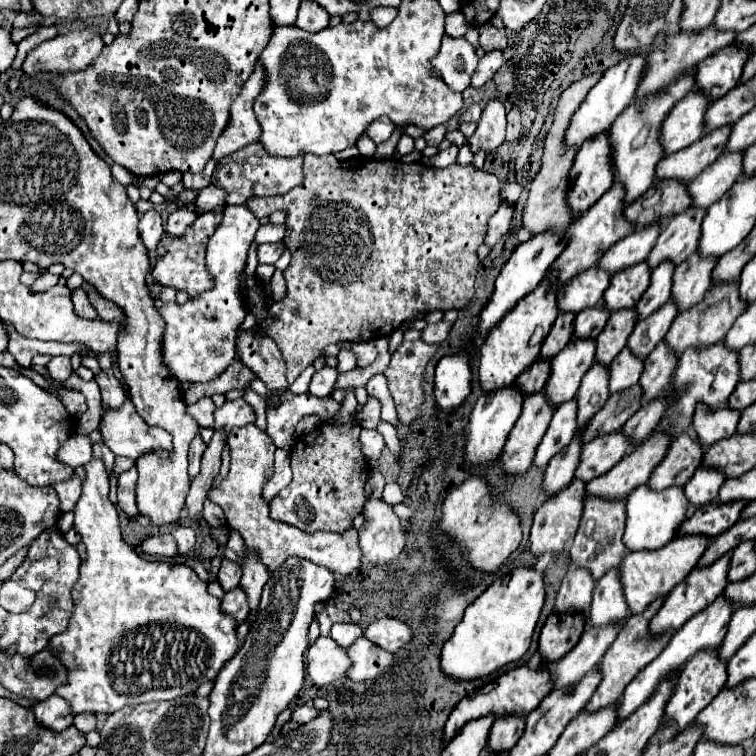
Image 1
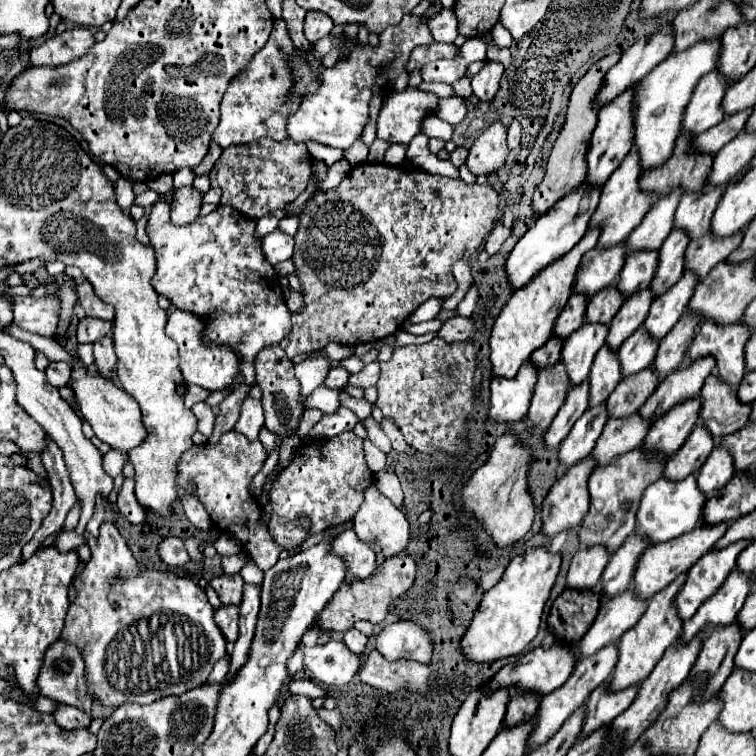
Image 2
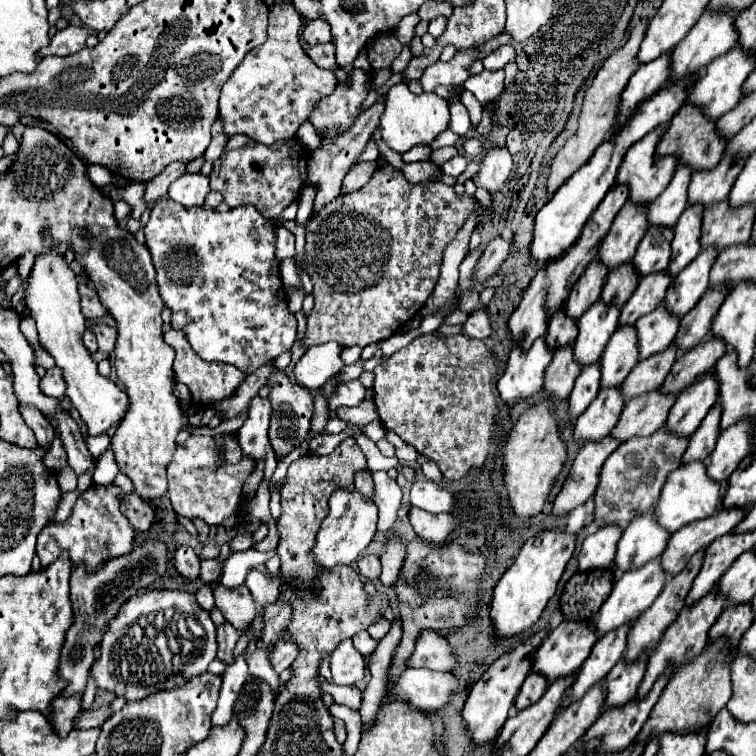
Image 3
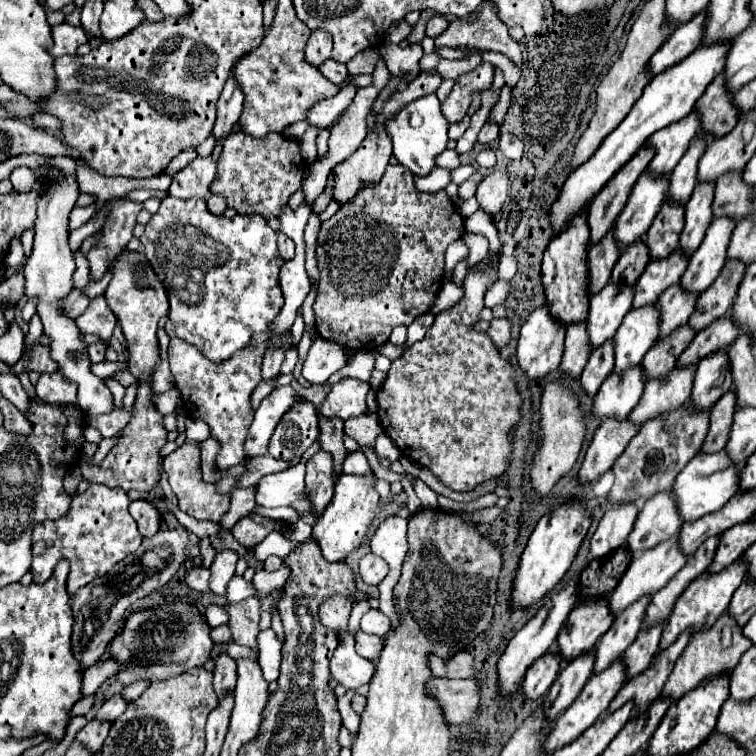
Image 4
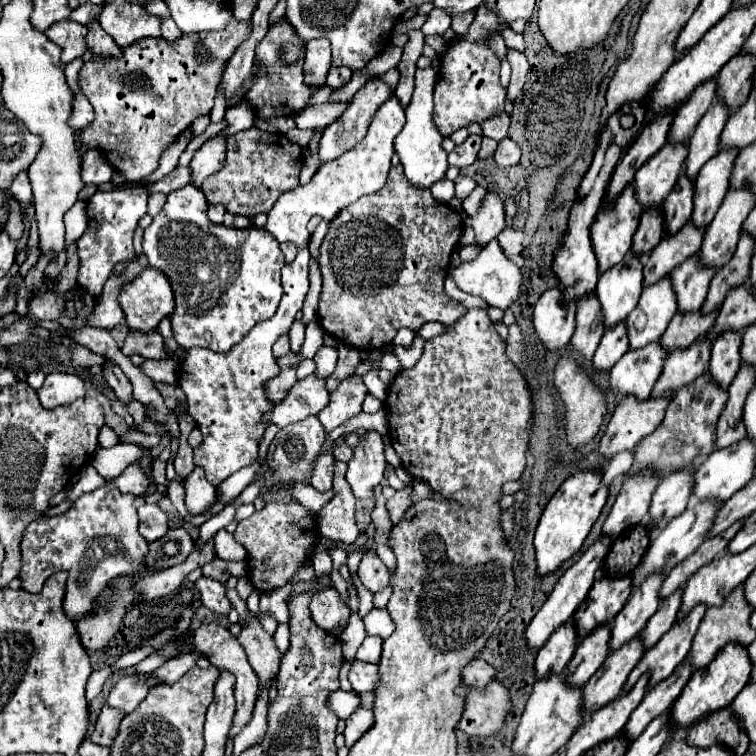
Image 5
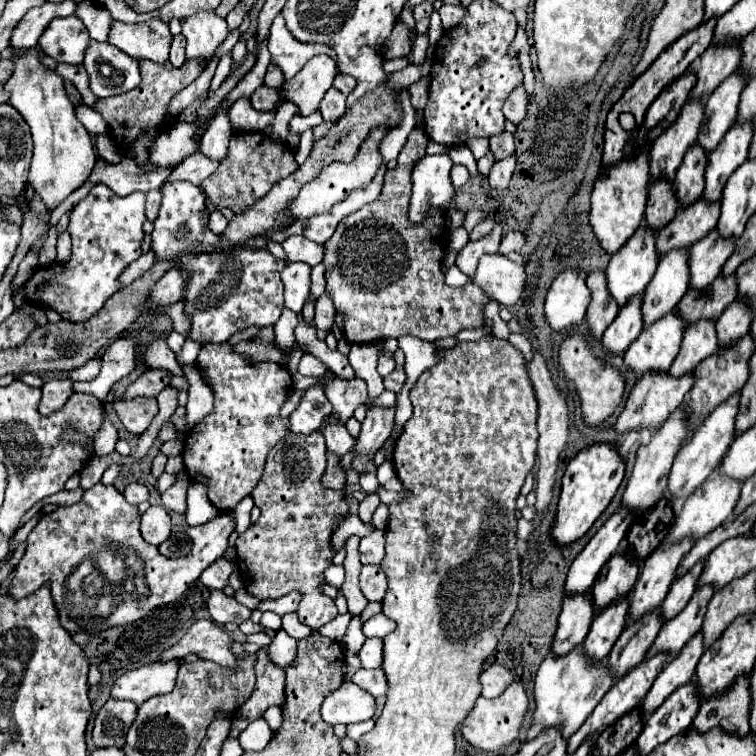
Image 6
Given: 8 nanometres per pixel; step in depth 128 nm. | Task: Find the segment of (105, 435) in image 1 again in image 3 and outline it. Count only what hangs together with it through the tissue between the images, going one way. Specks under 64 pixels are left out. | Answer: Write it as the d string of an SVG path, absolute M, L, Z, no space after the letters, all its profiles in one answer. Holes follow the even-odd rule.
M58 246L48 248L48 252L42 252L36 256L36 262L30 270L30 276L26 280L26 306L30 308L30 316L36 320L38 326L38 336L40 336L40 346L56 360L56 366L62 370L62 378L68 384L66 396L72 400L74 408L80 412L82 420L88 424L88 434L90 436L98 436L102 432L108 432L110 426L116 426L120 422L120 418L126 414L128 410L128 396L110 380L98 374L96 370L96 362L92 360L92 354L86 350L82 336L86 330L86 318L80 312L80 298L78 298L78 280L76 274L72 272L72 268L68 266L66 258L58 252Z

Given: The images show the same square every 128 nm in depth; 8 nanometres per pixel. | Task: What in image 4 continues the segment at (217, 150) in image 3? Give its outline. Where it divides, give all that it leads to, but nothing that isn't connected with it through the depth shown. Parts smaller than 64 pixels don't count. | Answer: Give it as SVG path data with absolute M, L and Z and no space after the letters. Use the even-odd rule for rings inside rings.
M230 72L226 86L216 104L216 124L214 124L216 138L228 134L232 130L234 122L238 122L240 112L242 112L242 102L244 102L244 92L242 92L240 84L236 82L234 72Z

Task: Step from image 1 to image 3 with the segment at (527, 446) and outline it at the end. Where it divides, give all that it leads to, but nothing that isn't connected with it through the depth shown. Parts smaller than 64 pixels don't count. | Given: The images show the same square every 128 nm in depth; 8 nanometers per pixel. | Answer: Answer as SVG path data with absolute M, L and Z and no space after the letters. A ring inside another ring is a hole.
M566 344L564 348L558 348L554 352L554 360L546 370L546 380L544 380L544 390L560 400L564 400L566 396L570 396L574 380L578 378L582 366L576 364L574 352L572 352L572 344Z

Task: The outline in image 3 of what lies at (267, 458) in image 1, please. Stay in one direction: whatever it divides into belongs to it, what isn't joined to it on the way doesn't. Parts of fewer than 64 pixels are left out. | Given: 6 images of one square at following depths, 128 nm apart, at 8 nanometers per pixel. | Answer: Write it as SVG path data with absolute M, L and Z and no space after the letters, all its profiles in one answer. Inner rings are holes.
M192 434L184 444L180 444L168 464L168 496L178 514L194 520L200 518L208 526L218 526L226 518L236 514L236 506L242 496L242 486L246 478L254 470L254 460L244 456L238 464L224 462L218 468L218 460L224 458L214 448L214 440L210 436ZM368 554L368 556L362 556L358 560L358 568L360 568L360 574L364 578L370 578L370 580L376 580L382 572L382 566L380 566L380 558L374 556L374 554Z

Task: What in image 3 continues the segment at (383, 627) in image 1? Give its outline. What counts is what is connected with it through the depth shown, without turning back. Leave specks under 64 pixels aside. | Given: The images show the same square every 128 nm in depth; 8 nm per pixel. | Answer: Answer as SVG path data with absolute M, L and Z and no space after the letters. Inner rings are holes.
M424 632L416 642L416 650L408 660L410 666L430 668L438 672L452 672L458 664L458 656L452 652L448 640L434 632Z

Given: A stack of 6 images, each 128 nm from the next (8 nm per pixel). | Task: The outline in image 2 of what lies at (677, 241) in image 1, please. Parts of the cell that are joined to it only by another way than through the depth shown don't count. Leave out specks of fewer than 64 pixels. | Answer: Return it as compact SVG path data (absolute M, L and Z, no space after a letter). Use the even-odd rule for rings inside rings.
M706 184L700 192L684 192L676 210L676 228L684 228L690 238L700 238L710 230L712 214L726 190L726 184Z

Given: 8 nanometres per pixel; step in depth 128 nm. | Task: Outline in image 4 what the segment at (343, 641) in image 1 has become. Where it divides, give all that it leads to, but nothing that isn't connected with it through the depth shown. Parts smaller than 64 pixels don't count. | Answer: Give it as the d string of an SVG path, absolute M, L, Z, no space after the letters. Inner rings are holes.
M358 632L356 634L356 652L362 656L362 658L368 658L368 660L378 660L380 652L384 648L384 638L380 636L370 636L366 632Z

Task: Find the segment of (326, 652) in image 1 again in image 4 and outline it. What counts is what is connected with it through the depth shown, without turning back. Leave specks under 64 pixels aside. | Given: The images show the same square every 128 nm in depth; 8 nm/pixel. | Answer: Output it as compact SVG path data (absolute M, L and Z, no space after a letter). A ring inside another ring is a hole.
M266 628L266 630L260 632L260 636L258 636L258 646L260 646L258 664L260 664L262 672L264 672L264 680L266 680L266 682L278 680L282 644L280 644L280 640L276 638L276 634L272 632L272 628ZM348 632L340 634L340 644L330 660L332 678L346 688L360 688L374 676L374 664L354 650L354 636Z

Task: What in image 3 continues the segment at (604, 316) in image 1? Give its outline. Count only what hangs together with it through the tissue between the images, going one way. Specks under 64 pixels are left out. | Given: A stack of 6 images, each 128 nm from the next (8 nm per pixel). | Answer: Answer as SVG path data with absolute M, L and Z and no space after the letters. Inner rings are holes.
M632 262L620 264L618 268L610 270L606 284L602 288L602 300L606 304L620 304L620 306L626 304L626 300L632 296L632 292L638 286L638 280L640 276L634 270Z

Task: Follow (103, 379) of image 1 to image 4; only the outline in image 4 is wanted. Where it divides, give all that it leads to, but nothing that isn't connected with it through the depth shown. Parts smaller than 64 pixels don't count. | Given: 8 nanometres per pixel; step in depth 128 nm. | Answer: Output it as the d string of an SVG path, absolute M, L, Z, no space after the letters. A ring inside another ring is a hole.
M96 296L88 310L84 312L84 316L78 316L74 322L82 332L88 334L98 334L102 340L110 340L112 338L112 330L116 326L116 316L114 312L108 308L106 298L104 296Z

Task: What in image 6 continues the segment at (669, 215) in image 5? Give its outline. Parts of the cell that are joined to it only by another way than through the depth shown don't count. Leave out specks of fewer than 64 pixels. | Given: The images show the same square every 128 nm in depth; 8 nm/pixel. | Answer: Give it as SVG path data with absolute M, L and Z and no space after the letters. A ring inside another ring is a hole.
M692 144L674 178L674 188L676 188L676 196L680 200L680 208L702 198L706 164L708 164L706 150L700 144Z

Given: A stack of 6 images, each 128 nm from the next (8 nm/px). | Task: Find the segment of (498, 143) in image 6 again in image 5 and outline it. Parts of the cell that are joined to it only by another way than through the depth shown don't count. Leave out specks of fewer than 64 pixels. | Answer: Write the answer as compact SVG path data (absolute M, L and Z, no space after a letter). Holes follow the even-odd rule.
M504 112L502 116L496 116L496 120L488 120L488 124L482 124L482 132L484 136L500 142L508 136L508 126L510 126L510 118Z

